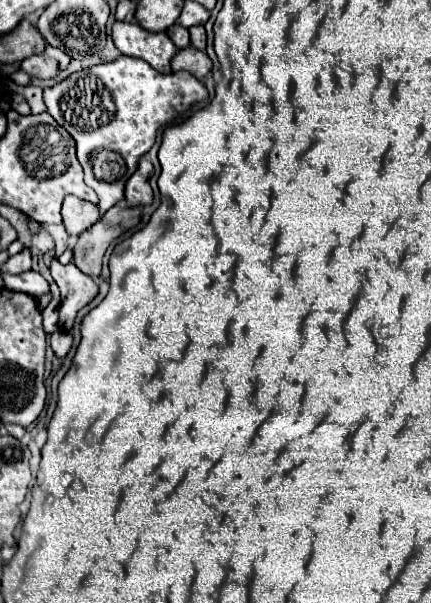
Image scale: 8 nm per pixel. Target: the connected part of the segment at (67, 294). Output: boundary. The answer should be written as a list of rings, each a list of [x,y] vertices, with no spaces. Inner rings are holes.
[[[55,257],[49,265],[49,271],[61,289],[59,325],[63,329],[71,329],[77,311],[81,307],[85,307],[97,295],[97,285],[87,273],[77,269],[77,265],[73,261],[67,265],[61,265],[59,259]]]

